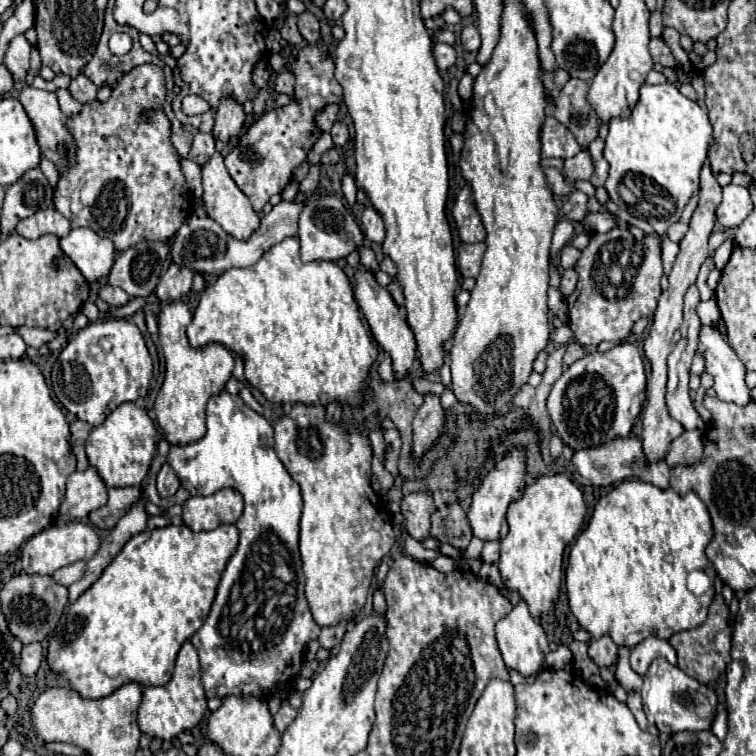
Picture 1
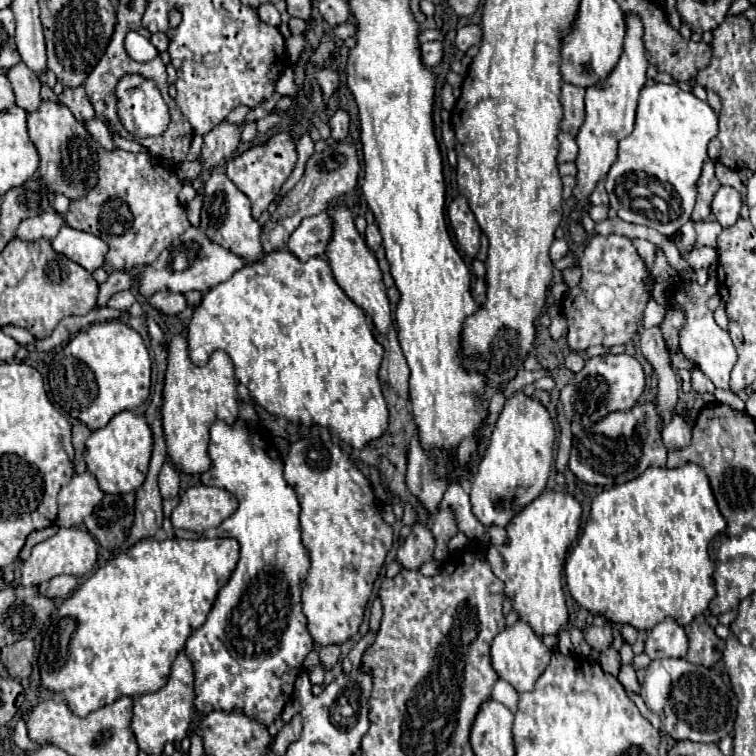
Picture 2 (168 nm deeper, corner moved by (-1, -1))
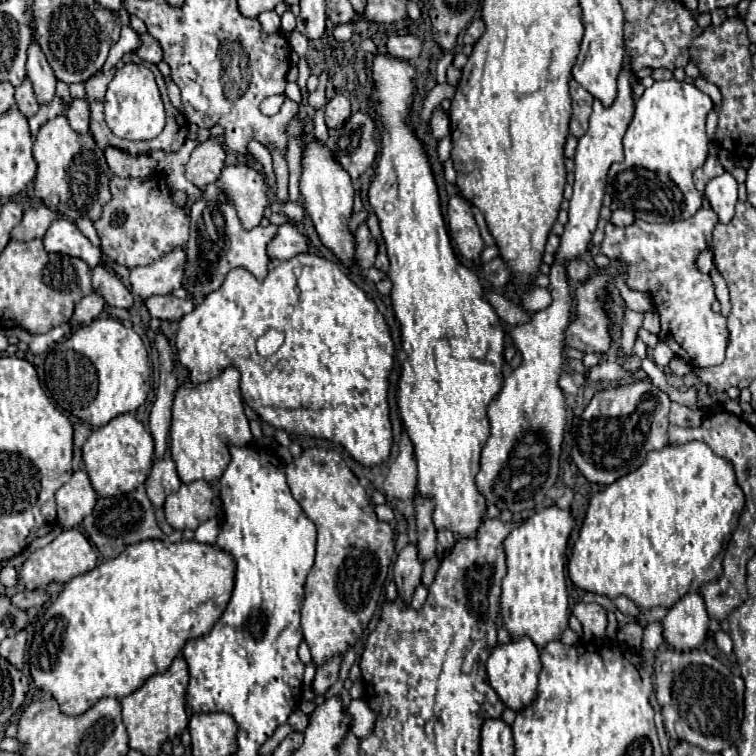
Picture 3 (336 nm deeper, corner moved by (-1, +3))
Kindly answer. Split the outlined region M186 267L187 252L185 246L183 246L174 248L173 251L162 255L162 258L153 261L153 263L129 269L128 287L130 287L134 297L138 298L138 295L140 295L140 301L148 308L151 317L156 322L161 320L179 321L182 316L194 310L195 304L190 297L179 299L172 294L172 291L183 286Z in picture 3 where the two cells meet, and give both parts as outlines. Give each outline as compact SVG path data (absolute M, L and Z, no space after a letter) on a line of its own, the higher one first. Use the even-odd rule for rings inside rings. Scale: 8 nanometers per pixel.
M185 246L176 247L153 263L129 269L128 287L142 302L152 295L172 294L183 286L186 267Z
M173 294L152 295L143 303L156 322L161 320L179 321L182 316L191 313L195 308L195 304L190 297L179 299Z

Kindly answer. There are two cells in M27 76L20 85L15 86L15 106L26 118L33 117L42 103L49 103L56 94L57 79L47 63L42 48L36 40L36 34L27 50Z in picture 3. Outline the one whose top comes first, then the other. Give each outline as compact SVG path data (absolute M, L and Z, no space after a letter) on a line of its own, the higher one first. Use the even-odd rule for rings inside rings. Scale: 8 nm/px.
M35 33L29 50L27 50L25 67L27 77L32 82L38 102L41 104L49 103L55 97L57 79L55 79L54 71L51 70L50 63L47 63L47 59L43 55L42 48L39 47Z
M28 77L22 80L20 85L15 86L15 106L19 111L25 115L26 118L33 117L41 105L34 94L34 88L32 82Z

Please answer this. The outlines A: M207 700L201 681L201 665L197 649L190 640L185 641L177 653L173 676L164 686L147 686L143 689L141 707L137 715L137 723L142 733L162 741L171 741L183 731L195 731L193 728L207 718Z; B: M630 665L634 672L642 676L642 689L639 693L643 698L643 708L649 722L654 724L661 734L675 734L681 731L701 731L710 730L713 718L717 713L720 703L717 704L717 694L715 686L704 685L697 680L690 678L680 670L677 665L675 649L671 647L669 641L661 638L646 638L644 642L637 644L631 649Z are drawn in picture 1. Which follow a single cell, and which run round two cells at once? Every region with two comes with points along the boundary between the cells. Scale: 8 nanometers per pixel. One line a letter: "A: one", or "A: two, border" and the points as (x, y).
A: one
B: two, border (675, 665), (659, 657), (646, 669), (642, 676)

